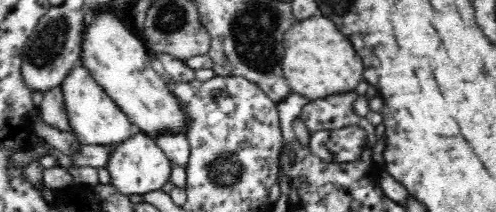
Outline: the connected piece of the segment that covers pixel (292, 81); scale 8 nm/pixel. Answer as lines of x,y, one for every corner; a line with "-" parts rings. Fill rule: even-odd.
324,16
310,17
297,22
285,34
285,55
282,61
284,77
290,91
312,100
329,95
352,92
363,80
365,67
358,59
352,43
338,31
338,27

